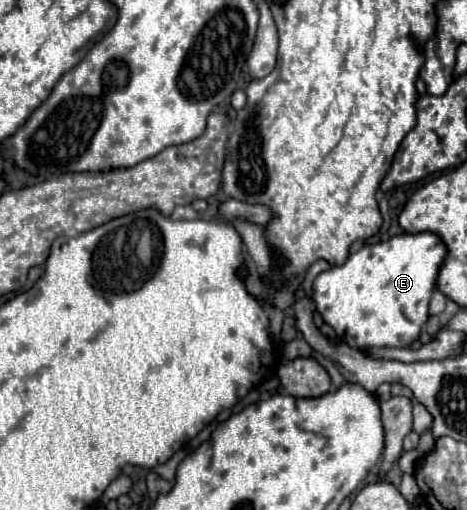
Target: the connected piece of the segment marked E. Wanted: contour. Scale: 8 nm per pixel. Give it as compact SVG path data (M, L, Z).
M402 233L386 243L364 245L344 265L316 277L312 301L322 319L354 349L410 347L428 319L428 301L444 257L446 247L434 233Z

